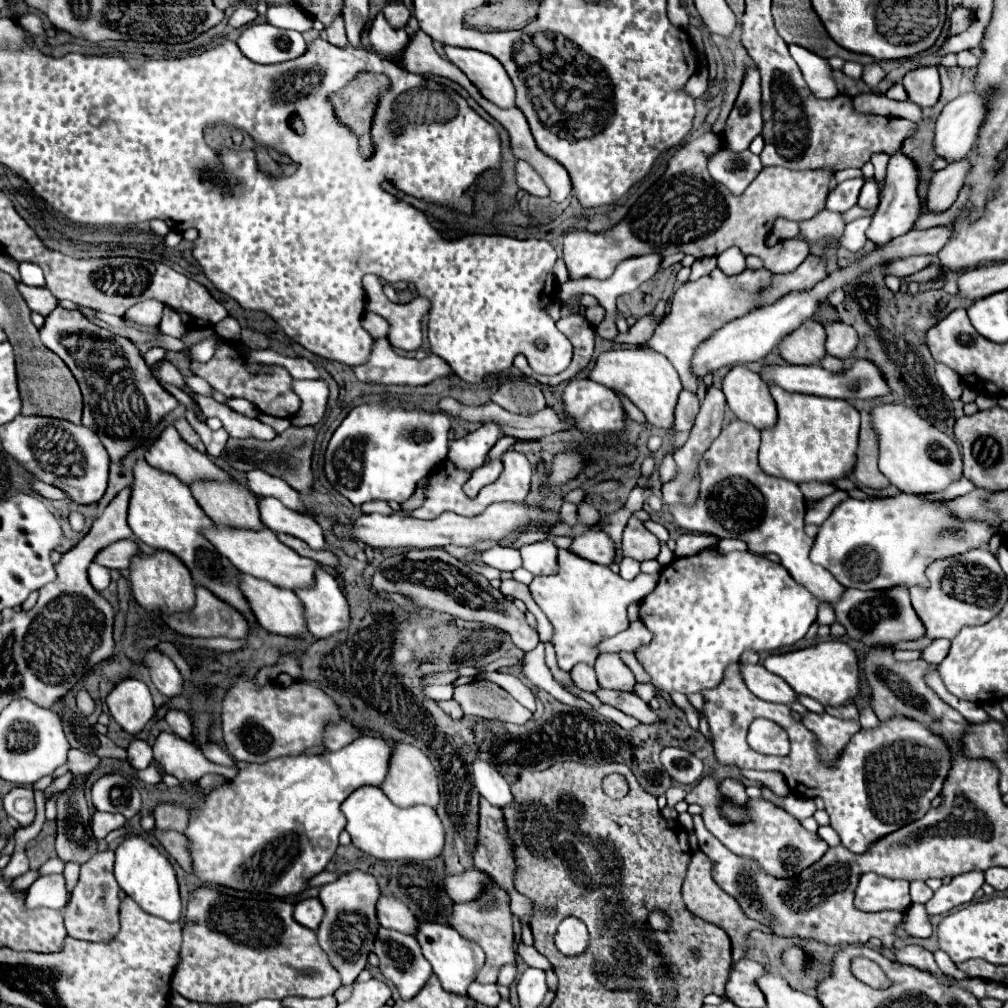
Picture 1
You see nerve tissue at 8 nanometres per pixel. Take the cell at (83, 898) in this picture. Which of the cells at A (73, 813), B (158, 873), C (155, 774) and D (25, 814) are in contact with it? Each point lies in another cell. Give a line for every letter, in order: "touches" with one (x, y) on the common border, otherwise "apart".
A: touches (89, 859)
B: touches (113, 872)
C: apart
D: apart

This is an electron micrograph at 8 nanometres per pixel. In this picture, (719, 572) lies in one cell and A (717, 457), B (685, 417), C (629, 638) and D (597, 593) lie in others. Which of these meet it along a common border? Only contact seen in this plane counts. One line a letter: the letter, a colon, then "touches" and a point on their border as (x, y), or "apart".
A: touches (799, 583)
B: apart
C: touches (649, 631)
D: touches (652, 587)

